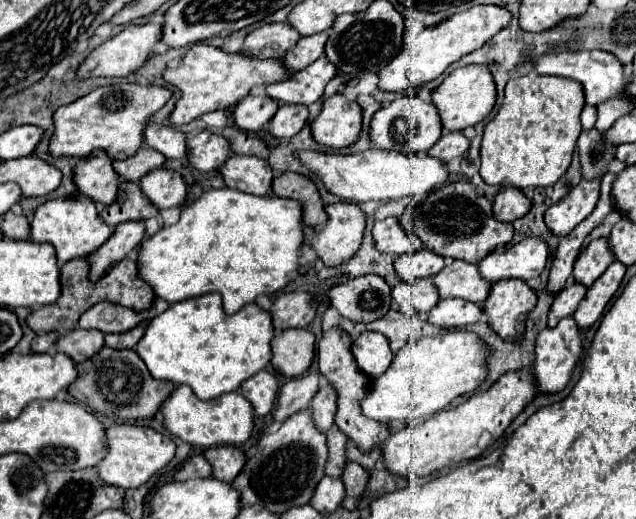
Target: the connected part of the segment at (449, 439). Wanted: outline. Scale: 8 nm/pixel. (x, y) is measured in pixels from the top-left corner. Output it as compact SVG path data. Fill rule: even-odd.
M534 367L504 373L488 391L472 395L466 403L440 411L432 419L412 429L400 429L390 433L382 443L382 455L388 471L402 477L422 477L442 467L456 467L466 459L480 457L482 451L492 445L510 423L524 411L528 403L538 395L534 381Z

